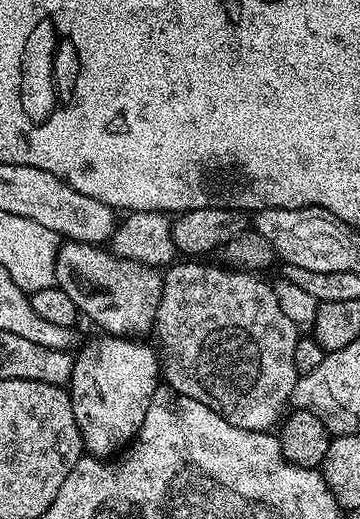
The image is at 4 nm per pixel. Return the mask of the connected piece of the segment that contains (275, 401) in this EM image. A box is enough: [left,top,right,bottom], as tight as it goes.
[153,260,301,431]

